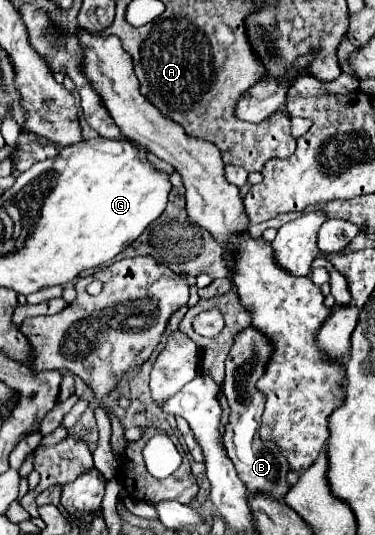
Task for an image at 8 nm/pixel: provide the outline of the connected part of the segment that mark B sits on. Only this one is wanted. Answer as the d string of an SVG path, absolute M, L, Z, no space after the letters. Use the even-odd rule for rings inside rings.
M247 326L233 336L233 346L231 346L227 360L225 360L225 382L223 382L223 392L225 392L225 396L229 400L229 408L231 408L229 428L225 430L225 446L227 446L227 454L229 454L231 462L235 464L237 476L243 480L243 484L247 486L247 490L251 494L265 494L265 496L271 496L273 500L283 500L287 496L287 492L291 490L291 486L287 482L289 462L281 454L281 450L277 448L277 444L273 440L261 440L261 436L257 434L259 426L261 426L261 412L265 406L265 396L259 392L259 388L255 384L265 374L265 368L267 368L271 356L273 356L273 342L259 328Z

